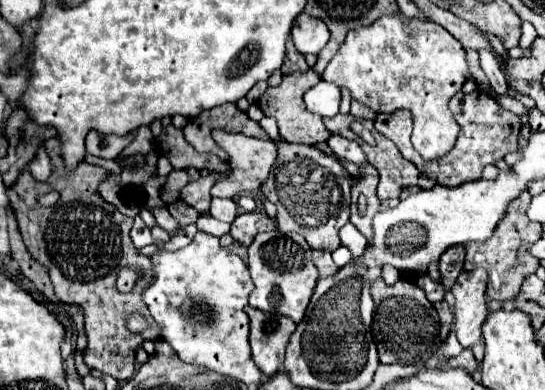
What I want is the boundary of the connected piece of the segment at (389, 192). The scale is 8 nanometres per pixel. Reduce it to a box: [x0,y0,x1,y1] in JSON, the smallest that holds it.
[366,143,434,201]

